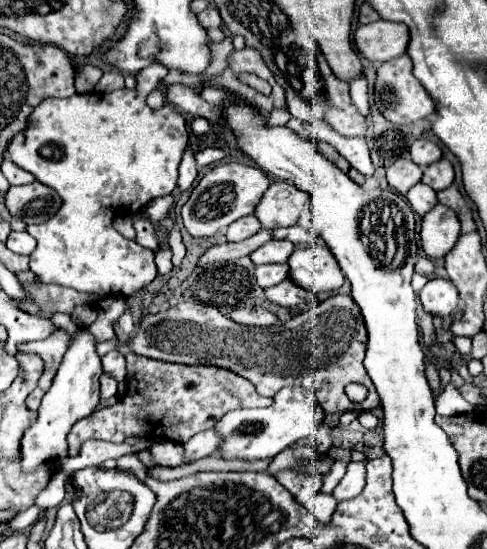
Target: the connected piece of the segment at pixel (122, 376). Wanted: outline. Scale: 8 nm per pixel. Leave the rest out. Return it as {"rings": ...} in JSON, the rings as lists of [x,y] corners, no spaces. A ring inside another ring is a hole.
{"rings":[[[112,349],[110,353],[106,353],[102,357],[102,373],[108,373],[110,377],[116,377],[118,381],[118,397],[124,397],[124,389],[126,389],[126,361],[122,357],[120,351]]]}

